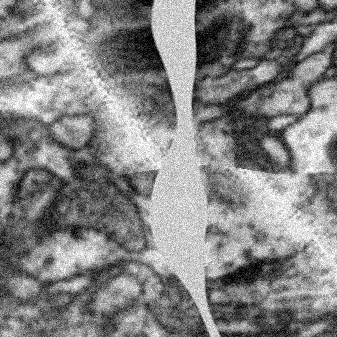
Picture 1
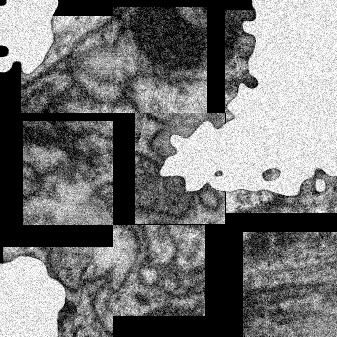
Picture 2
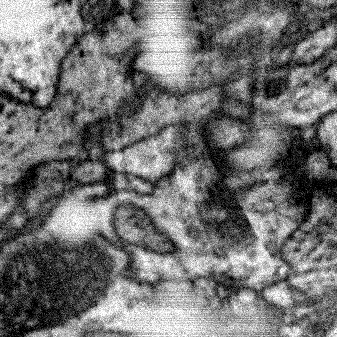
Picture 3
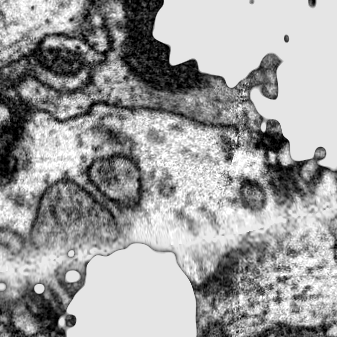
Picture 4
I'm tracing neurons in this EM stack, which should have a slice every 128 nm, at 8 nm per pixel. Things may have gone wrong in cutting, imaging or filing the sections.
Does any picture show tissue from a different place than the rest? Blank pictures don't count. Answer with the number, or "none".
none

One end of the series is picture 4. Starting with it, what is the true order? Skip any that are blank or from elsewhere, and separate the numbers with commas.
4, 2, 1, 3

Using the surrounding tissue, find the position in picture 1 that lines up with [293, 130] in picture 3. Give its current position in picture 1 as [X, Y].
[229, 127]

